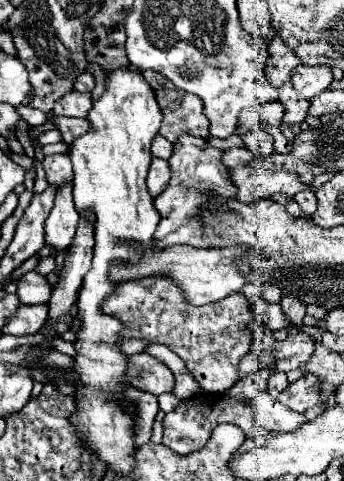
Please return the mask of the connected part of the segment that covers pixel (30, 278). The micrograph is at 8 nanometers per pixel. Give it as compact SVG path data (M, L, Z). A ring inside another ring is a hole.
M27 272L25 276L19 278L19 300L23 300L23 304L47 304L49 298L53 296L53 286L49 284L47 276L41 276L39 272Z

